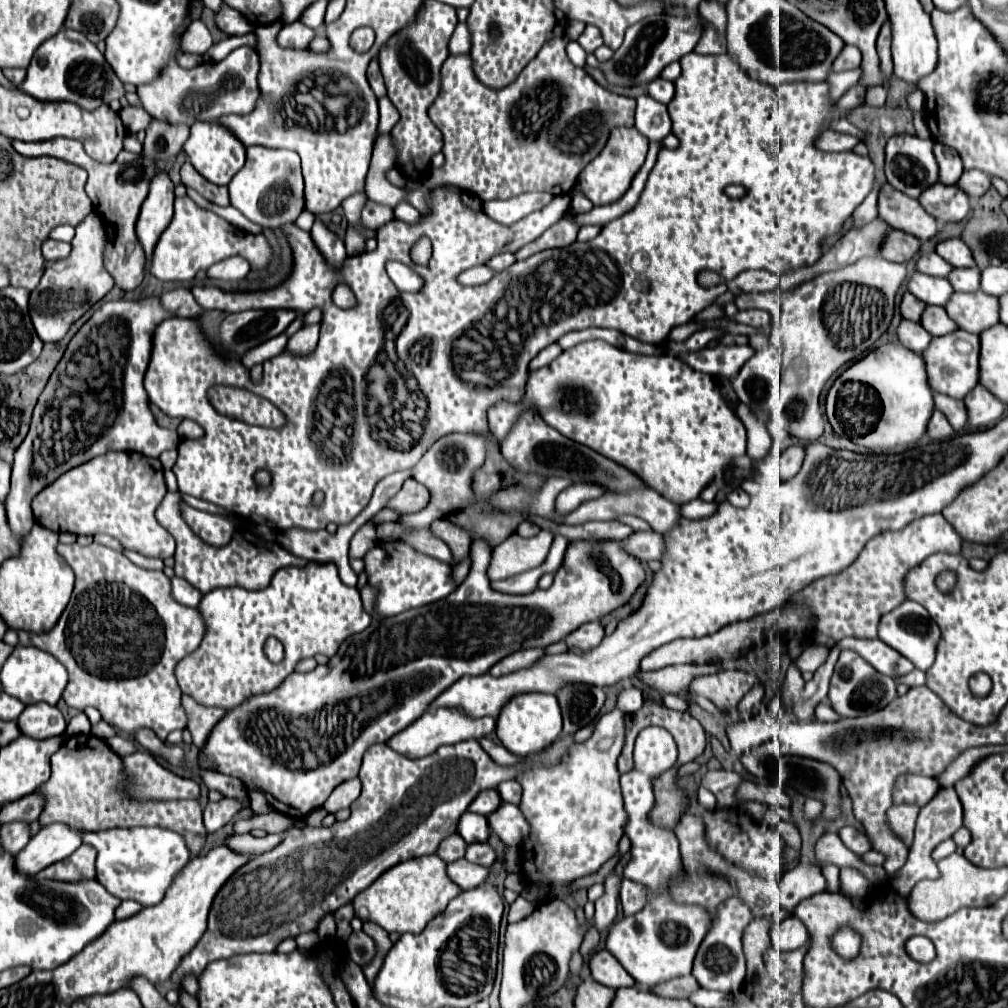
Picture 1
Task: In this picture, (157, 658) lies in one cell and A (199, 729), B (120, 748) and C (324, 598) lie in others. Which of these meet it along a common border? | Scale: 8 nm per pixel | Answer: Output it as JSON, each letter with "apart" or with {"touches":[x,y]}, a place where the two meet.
{"A":{"touches":[185,711]},"B":{"touches":[125,736]},"C":{"touches":[190,652]}}

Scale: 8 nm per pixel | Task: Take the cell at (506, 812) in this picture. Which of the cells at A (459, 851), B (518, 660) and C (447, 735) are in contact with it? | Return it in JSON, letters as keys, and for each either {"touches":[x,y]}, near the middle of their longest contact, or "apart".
{"A":"apart","B":"apart","C":"apart"}

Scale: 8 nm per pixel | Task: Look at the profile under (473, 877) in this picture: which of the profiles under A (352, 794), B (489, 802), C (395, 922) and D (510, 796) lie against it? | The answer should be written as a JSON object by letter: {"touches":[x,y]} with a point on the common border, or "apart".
{"A":"apart","B":"apart","C":{"touches":[451,878]},"D":"apart"}

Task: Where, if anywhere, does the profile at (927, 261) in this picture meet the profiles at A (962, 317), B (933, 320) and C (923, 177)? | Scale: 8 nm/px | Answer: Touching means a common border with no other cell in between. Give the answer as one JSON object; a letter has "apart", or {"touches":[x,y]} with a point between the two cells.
{"A":"apart","B":"apart","C":"apart"}

